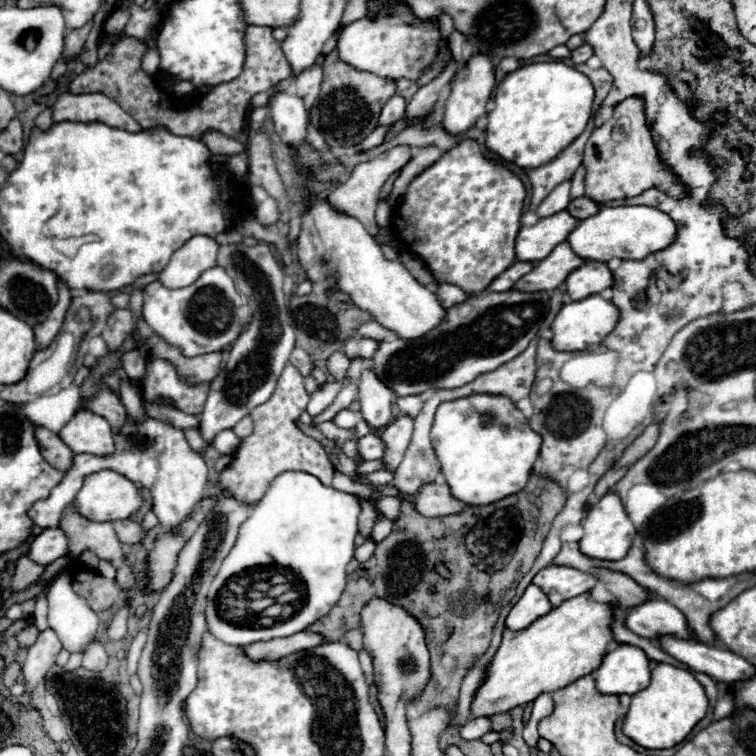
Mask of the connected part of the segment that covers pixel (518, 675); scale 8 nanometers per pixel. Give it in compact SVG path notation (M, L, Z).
M581 594L535 620L523 632L505 628L501 646L487 666L487 676L473 696L471 718L491 718L509 712L515 706L533 702L541 692L555 692L593 674L599 668L607 646L613 642L609 622L611 606L595 602L589 594Z

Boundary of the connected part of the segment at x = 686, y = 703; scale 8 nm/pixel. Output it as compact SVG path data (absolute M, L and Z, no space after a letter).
M653 664L647 688L631 696L631 706L623 720L623 734L643 748L671 748L687 738L691 728L707 714L707 696L695 676L671 664Z

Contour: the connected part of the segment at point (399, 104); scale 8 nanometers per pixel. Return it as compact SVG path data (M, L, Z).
M393 96L393 98L381 108L379 126L387 126L387 124L399 120L399 118L405 114L405 106L407 106L407 102L405 102L401 96Z

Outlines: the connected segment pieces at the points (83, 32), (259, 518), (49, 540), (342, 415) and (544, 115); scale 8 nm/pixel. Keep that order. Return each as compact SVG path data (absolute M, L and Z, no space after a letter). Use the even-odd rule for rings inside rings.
M87 22L83 28L77 28L77 30L69 30L67 36L65 36L65 52L63 52L63 60L73 60L81 54L83 50L83 44L91 32L91 26L93 22Z
M285 472L277 476L267 494L253 506L251 516L241 524L235 546L209 588L205 608L207 630L225 644L247 646L291 636L325 616L345 590L345 568L353 558L359 512L357 496L323 486L311 474ZM233 580L247 588L253 588L255 582L269 582L269 586L289 582L295 588L295 600L285 602L281 614L275 618L245 612L243 606L237 606L245 596L237 598L229 590L235 586Z
M47 528L37 534L31 544L27 556L35 564L51 564L53 560L67 554L67 536L61 528Z
M345 408L345 410L341 410L341 412L337 412L337 414L335 414L333 424L341 426L341 428L353 428L353 426L357 424L357 414L355 414L353 410Z
M551 60L525 64L507 74L495 90L495 108L487 112L487 148L519 168L537 168L553 160L587 126L593 104L593 84L579 70Z

